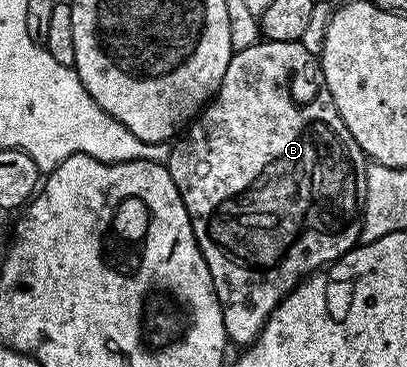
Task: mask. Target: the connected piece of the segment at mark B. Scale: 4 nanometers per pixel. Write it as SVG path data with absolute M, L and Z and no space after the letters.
M263 39L248 46L247 49L235 52L228 62L228 70L224 70L224 82L220 82L218 95L190 121L185 131L173 141L170 149L168 167L172 174L172 182L176 182L176 190L182 195L182 201L188 210L188 218L192 222L194 237L200 246L204 262L208 262L214 293L220 302L224 318L227 341L239 346L253 344L266 325L266 319L270 317L272 310L297 284L313 276L315 272L335 264L341 256L358 247L362 238L362 211L366 197L368 158L360 150L356 138L352 138L348 126L344 126L344 118L340 118L332 102L332 94L326 85L319 57L315 53L313 56L304 45L305 43L296 40L272 42Z

